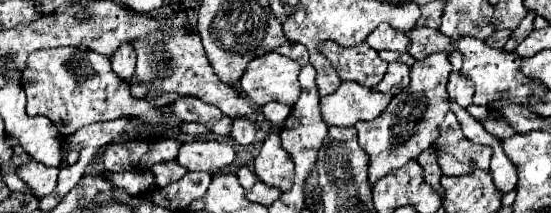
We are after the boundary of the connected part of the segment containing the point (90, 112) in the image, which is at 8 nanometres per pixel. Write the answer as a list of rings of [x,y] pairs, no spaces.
[[[58,47],[34,51],[28,55],[26,71],[22,71],[22,87],[26,91],[28,115],[46,115],[62,133],[74,133],[94,121],[110,121],[118,117],[138,117],[148,123],[162,123],[162,111],[156,111],[150,99],[130,97],[130,83],[120,81],[112,69],[110,59],[94,51],[76,47]]]

